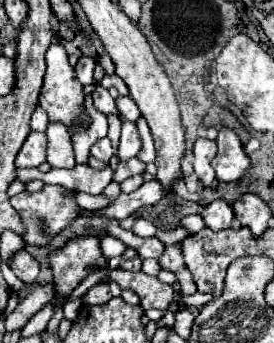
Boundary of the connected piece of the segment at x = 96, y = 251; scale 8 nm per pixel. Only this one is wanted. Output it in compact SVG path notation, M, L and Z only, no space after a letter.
M96 237L72 239L64 249L50 253L48 261L54 269L58 295L70 293L74 287L78 287L78 283L92 273L88 269L92 263L96 263L98 269L106 269L106 259Z

